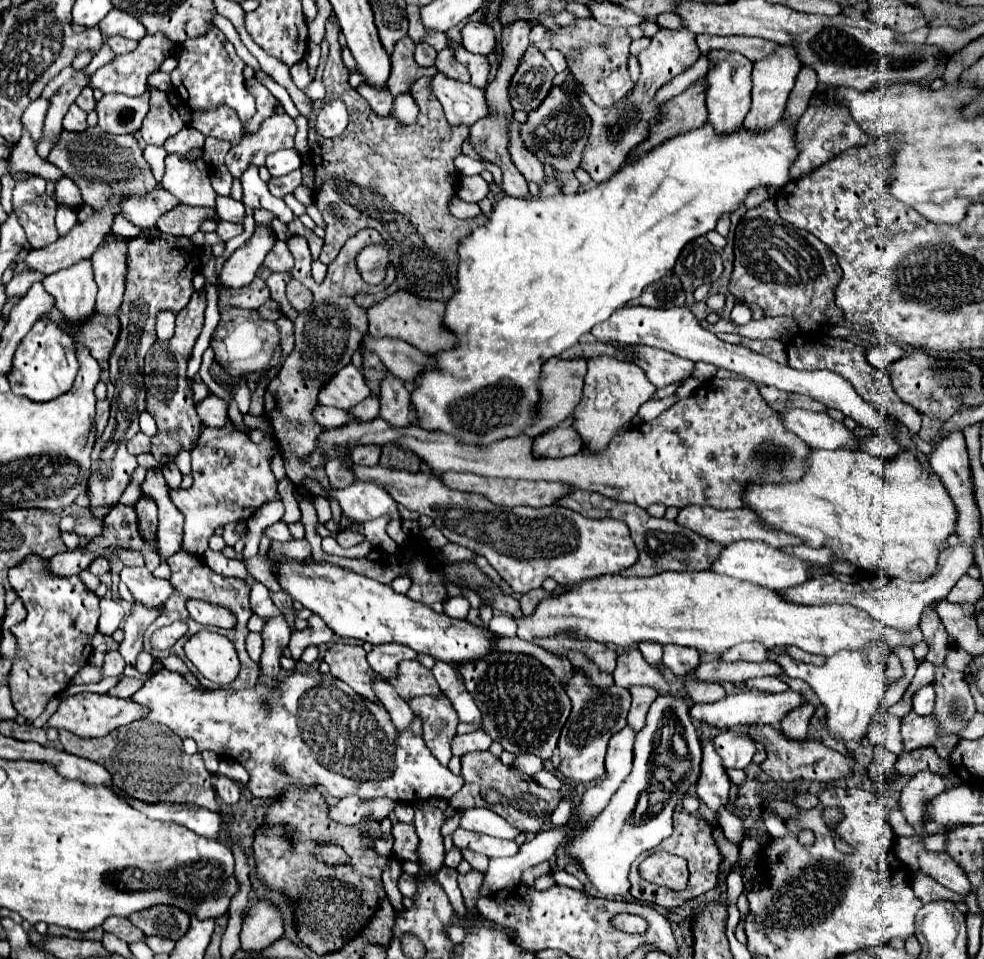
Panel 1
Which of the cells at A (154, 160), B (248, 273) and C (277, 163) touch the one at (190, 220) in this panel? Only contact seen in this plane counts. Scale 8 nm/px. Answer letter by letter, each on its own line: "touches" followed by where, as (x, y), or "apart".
A: apart
B: apart
C: apart

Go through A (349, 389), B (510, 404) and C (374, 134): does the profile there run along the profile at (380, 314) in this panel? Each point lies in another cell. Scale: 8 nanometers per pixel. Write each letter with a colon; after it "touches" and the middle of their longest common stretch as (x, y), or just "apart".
A: apart
B: touches (450, 330)
C: touches (417, 295)

